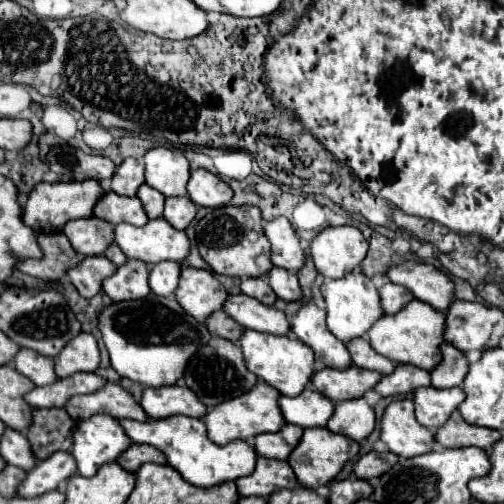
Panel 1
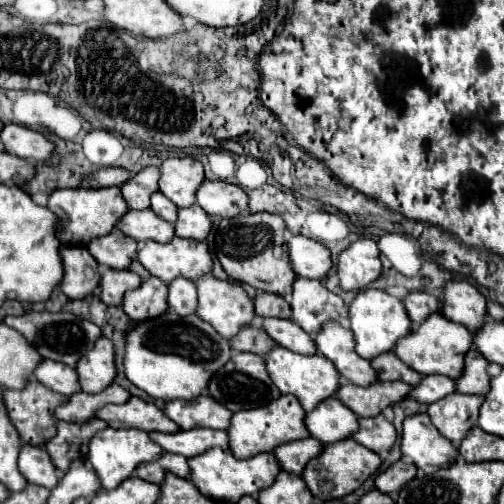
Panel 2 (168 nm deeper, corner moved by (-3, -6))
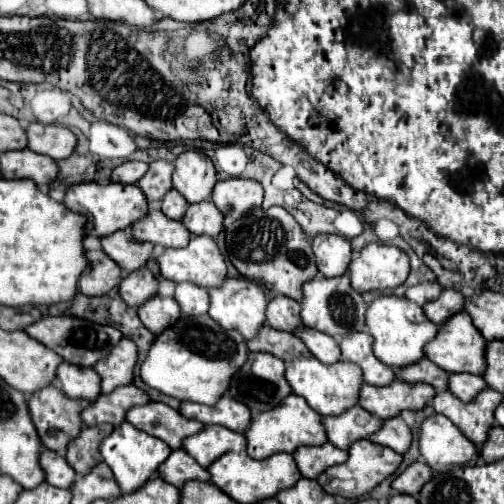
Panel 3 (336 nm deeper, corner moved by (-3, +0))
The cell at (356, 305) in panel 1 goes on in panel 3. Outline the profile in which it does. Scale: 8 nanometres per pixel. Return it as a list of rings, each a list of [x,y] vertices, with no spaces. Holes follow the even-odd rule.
[[[396,295],[378,297],[366,311],[366,325],[370,329],[370,335],[374,337],[374,355],[384,365],[394,369],[402,369],[420,361],[424,357],[424,347],[438,333],[438,325],[424,315],[424,309],[420,305]]]

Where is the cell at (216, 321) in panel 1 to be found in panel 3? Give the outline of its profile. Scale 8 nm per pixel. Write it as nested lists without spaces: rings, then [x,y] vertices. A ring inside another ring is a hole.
[[[264,325],[260,329],[258,337],[248,341],[248,349],[270,353],[270,355],[282,359],[284,363],[290,363],[296,357],[312,357],[312,353],[306,349],[306,345],[296,335],[276,331],[270,325]]]

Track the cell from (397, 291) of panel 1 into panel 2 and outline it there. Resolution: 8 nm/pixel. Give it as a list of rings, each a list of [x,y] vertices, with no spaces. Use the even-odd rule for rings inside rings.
[[[410,291],[404,299],[404,309],[412,321],[412,325],[420,325],[430,313],[440,311],[440,299],[426,291]]]

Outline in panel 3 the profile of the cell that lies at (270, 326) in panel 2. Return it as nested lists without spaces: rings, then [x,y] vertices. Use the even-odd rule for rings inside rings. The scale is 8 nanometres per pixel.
[[[308,327],[298,329],[294,335],[300,337],[306,343],[310,353],[318,361],[324,361],[326,365],[332,365],[332,363],[340,361],[340,345],[338,345],[338,341],[334,337],[324,335],[320,331],[314,331],[314,329],[308,329]]]

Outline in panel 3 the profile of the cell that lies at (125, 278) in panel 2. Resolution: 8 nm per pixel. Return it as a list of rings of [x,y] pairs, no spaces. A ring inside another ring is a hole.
[[[138,269],[122,279],[120,295],[130,307],[140,307],[158,293],[158,279],[146,269]]]

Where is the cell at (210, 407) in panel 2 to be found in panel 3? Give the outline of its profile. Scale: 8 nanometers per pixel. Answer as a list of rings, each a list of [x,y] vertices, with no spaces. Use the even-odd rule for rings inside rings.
[[[222,397],[214,407],[184,401],[180,407],[180,413],[184,417],[196,419],[204,425],[222,425],[222,427],[228,427],[228,429],[240,431],[240,433],[244,433],[248,429],[250,419],[252,419],[250,409],[232,397]]]

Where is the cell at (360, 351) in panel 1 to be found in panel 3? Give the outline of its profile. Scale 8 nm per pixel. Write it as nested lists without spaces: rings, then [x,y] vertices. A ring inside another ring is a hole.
[[[422,359],[414,365],[408,365],[404,369],[394,369],[394,373],[408,383],[428,383],[436,391],[448,391],[448,373],[442,371],[438,365],[434,365],[428,359]]]

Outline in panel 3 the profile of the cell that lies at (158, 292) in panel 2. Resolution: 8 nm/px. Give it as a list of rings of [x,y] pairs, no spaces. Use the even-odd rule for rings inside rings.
[[[156,295],[150,301],[146,301],[142,307],[138,307],[138,315],[140,315],[142,323],[154,335],[160,335],[160,333],[164,333],[164,329],[168,329],[182,317],[182,311],[174,297]]]

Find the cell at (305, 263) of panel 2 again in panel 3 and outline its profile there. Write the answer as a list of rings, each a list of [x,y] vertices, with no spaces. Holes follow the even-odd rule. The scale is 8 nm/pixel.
[[[318,235],[312,239],[316,265],[324,277],[340,277],[348,271],[352,259],[350,241],[342,235]]]

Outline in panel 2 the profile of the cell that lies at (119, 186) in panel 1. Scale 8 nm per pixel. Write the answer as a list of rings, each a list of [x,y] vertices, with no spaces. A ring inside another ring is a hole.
[[[144,167],[132,179],[128,179],[120,189],[130,209],[148,209],[150,195],[158,191],[160,171],[158,167]]]

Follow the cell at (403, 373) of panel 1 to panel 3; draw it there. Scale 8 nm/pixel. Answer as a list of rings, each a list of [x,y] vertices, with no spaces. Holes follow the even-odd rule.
[[[452,373],[450,375],[450,391],[464,403],[474,401],[474,397],[484,391],[486,381],[480,375],[468,375],[468,373]]]

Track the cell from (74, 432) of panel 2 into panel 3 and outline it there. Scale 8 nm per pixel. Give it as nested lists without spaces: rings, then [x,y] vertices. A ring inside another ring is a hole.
[[[98,425],[98,427],[84,427],[82,433],[68,445],[66,459],[74,467],[78,475],[86,475],[102,461],[100,443],[104,437],[112,433],[112,425]]]

